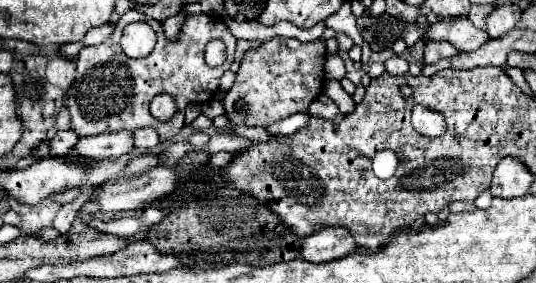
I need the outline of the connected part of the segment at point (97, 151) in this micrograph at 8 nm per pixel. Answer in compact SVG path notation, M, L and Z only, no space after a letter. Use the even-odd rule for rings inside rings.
M118 131L96 137L80 137L70 155L80 155L80 159L102 161L108 157L120 157L130 149L132 149L132 131Z

